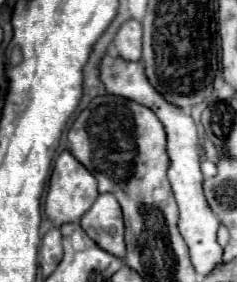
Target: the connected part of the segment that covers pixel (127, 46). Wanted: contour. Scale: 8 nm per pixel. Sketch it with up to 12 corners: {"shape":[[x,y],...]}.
{"shape":[[127,21],[115,35],[125,61],[141,59],[141,23]]}

